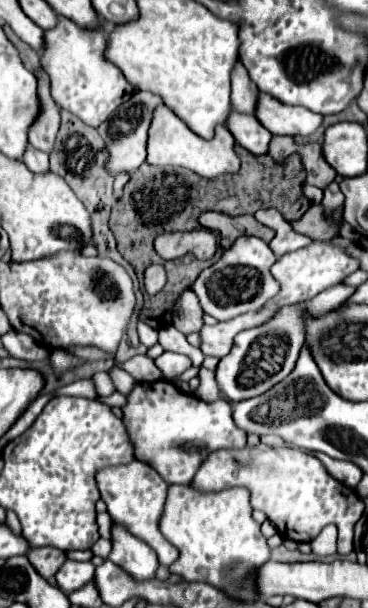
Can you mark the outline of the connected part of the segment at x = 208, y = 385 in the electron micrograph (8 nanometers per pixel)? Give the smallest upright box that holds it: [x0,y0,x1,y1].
[196,366,220,402]

